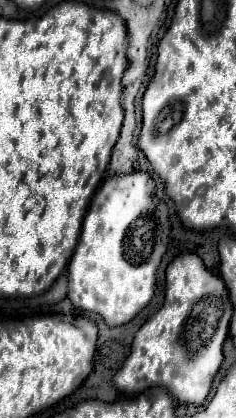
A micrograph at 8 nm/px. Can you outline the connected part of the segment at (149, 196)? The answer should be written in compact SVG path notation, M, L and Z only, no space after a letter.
M135 171L131 175L107 177L89 205L79 243L69 261L67 279L69 279L71 303L81 311L99 313L107 325L123 325L131 321L153 299L155 275L157 275L161 257L167 249L167 235L169 235L167 207L165 203L157 199L155 183L147 173Z

